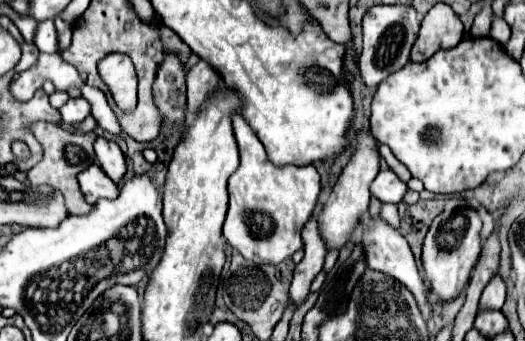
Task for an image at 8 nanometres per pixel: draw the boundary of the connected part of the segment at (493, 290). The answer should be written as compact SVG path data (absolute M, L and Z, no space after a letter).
M496 274L488 286L482 292L482 300L480 300L480 308L496 308L500 310L506 302L506 282L500 274Z

